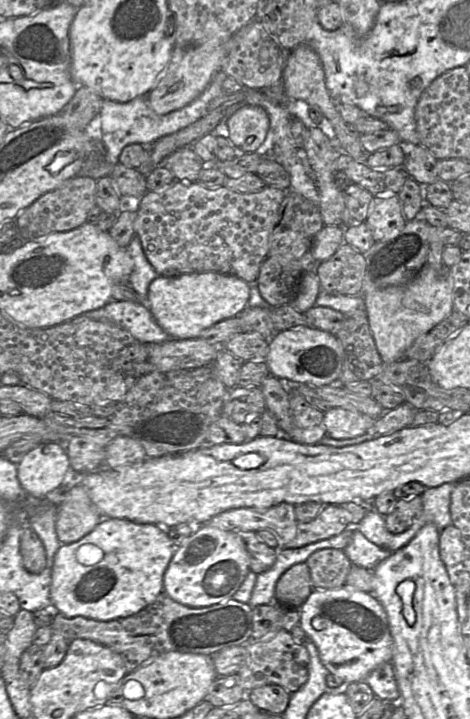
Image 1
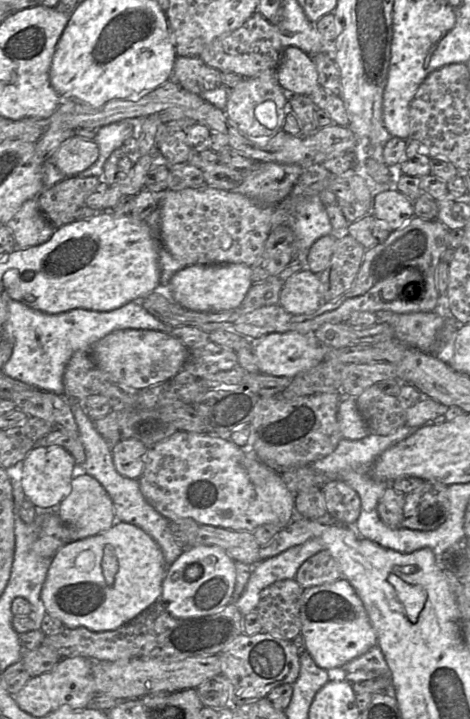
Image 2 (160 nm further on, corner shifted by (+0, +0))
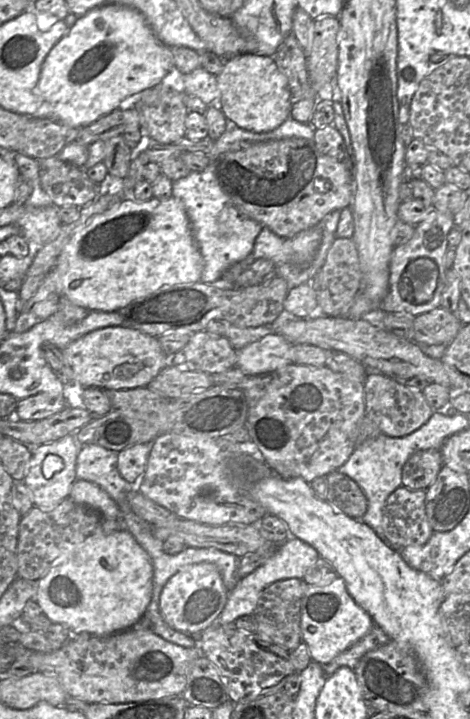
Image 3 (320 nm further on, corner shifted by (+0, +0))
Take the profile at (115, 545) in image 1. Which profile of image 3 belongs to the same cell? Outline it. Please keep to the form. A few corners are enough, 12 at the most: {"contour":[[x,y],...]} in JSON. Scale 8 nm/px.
{"contour":[[125,529],[69,546],[35,601],[72,635],[138,624],[153,565]]}

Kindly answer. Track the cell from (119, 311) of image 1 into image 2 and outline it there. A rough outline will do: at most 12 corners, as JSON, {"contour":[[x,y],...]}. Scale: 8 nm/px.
{"contour":[[8,295],[1,371],[65,395],[76,351],[116,330],[170,333],[138,301],[44,313]]}

